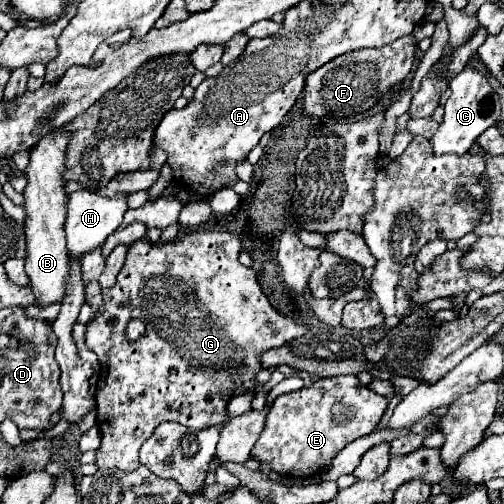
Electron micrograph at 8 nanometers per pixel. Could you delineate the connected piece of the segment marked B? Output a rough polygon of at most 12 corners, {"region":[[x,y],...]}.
{"region":[[65,132],[31,150],[25,170],[25,272],[39,308],[61,302]]}

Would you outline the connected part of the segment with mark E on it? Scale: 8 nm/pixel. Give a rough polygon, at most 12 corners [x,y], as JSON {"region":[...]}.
{"region":[[357,376],[281,394],[251,456],[315,476],[389,400]]}

